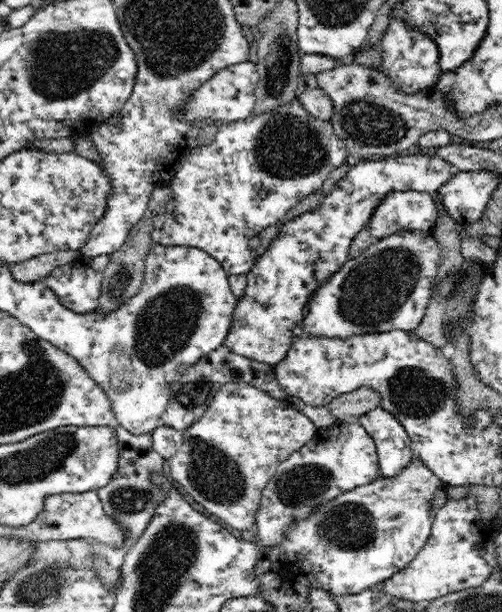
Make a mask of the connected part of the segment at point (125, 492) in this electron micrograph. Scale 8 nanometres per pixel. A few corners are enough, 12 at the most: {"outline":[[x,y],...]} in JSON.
{"outline":[[114,428],[119,468],[96,492],[138,541],[167,497],[151,434]]}

